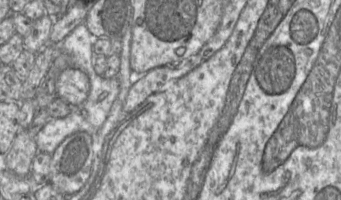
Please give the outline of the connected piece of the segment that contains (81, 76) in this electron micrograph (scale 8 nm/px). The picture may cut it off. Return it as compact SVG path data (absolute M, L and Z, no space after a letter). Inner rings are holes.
M74 67L63 70L56 82L57 96L69 105L83 103L88 96L89 90L90 82L88 76Z

